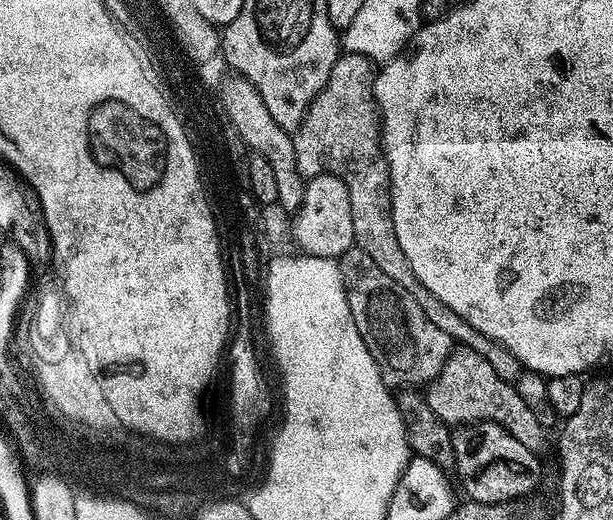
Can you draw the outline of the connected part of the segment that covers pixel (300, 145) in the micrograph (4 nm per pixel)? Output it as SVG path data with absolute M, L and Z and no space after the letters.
M343 71L330 74L326 86L314 98L308 107L302 126L292 136L294 154L298 158L298 170L306 178L313 176L336 176L350 190L350 214L354 218L355 247L366 250L370 258L389 278L394 278L418 306L422 306L422 314L438 326L457 345L465 344L469 353L476 353L494 368L498 378L516 382L522 375L522 365L514 354L507 352L498 342L486 338L470 322L466 322L450 306L438 302L422 282L410 270L410 262L406 262L406 254L402 254L402 246L398 246L398 238L394 234L392 221L392 199L388 193L388 164L384 161L384 149L380 146L380 117L376 110L376 102L372 89L366 83L355 84L352 80L344 80Z

